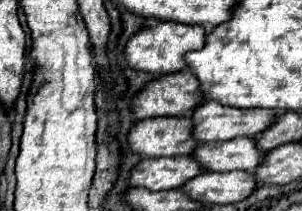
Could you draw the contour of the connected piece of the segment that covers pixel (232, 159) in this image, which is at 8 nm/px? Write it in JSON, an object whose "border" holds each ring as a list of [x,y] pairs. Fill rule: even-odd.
{"border":[[[231,138],[219,142],[203,142],[191,154],[201,166],[213,172],[255,170],[263,152],[255,148],[253,138]]]}

